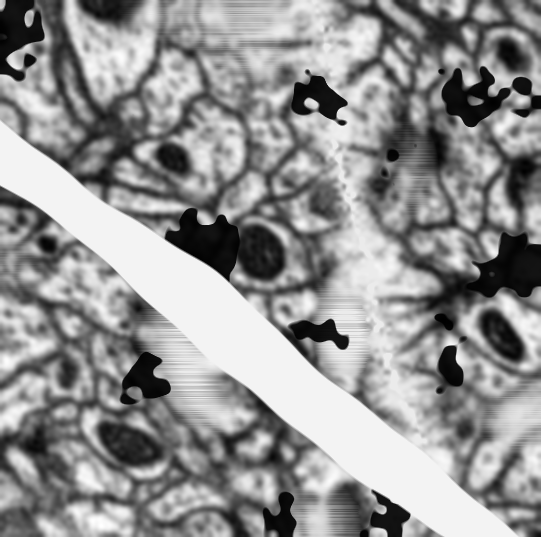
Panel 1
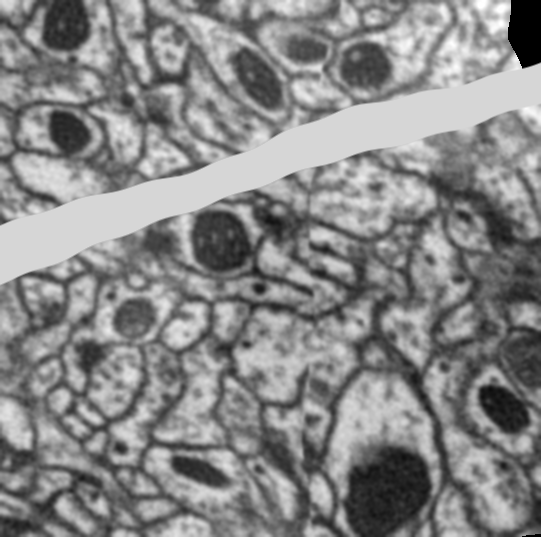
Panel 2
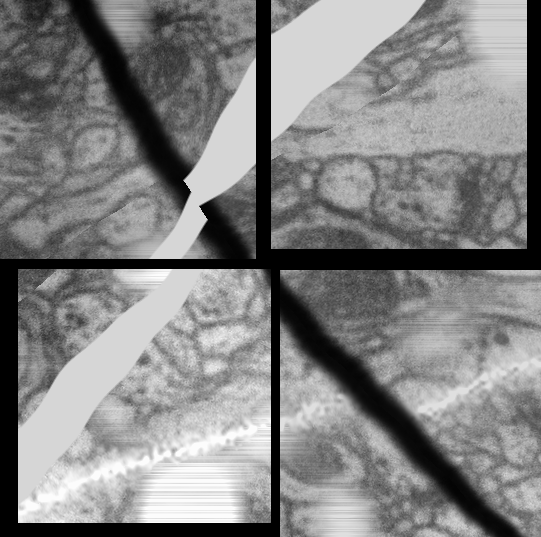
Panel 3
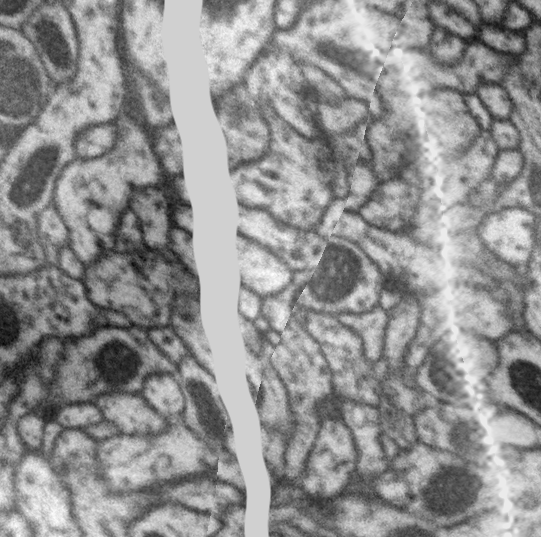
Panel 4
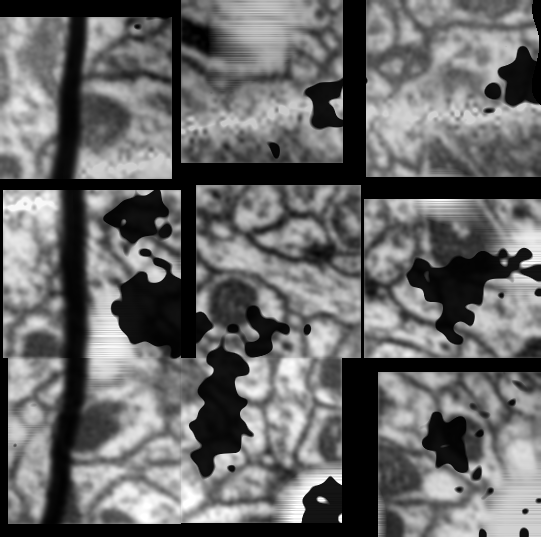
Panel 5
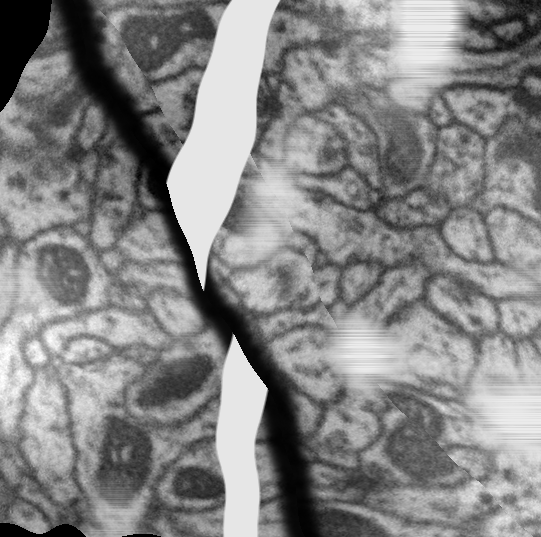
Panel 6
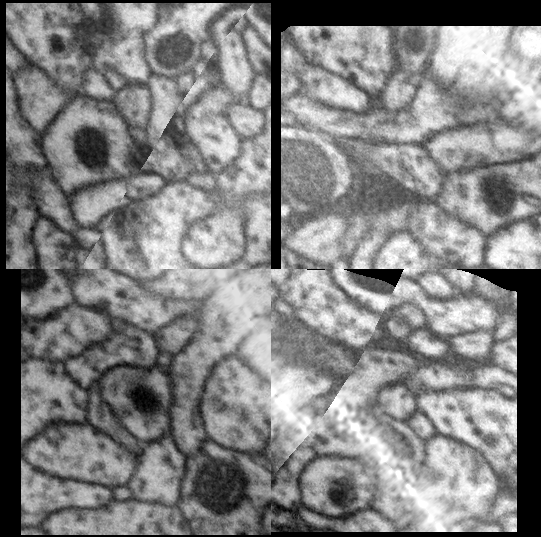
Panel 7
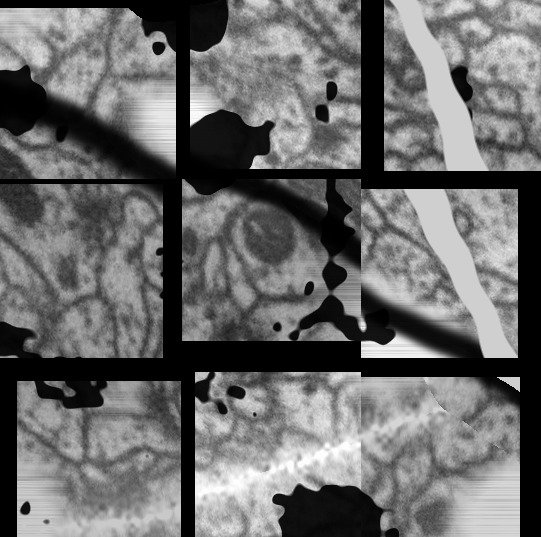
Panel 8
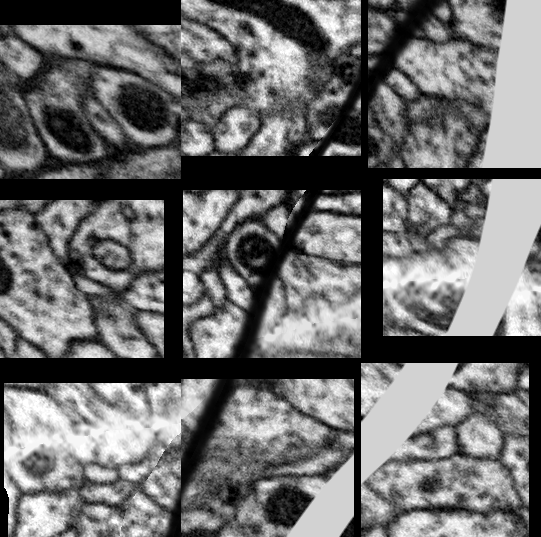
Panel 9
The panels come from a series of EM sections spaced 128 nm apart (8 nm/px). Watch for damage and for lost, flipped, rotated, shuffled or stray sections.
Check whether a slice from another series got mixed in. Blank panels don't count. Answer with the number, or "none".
3

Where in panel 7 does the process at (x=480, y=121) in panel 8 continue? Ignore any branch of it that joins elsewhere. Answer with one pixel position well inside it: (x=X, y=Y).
(x=486, y=377)

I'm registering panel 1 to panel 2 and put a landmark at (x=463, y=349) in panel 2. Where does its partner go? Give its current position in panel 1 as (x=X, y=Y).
(x=26, y=93)

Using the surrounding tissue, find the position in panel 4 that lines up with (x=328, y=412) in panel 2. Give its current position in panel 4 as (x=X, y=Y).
(x=260, y=81)

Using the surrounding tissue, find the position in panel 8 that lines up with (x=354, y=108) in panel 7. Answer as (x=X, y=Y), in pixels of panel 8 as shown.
(x=39, y=62)

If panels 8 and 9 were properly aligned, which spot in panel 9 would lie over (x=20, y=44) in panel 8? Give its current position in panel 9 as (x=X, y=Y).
(x=2, y=48)

